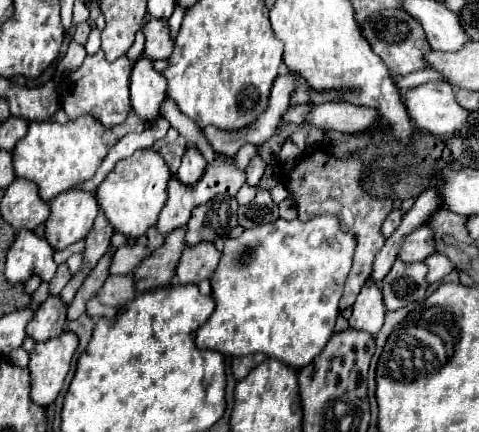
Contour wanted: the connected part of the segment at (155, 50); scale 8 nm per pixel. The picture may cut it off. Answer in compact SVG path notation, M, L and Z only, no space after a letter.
M149 18L147 26L143 28L145 34L145 52L143 56L149 60L167 60L173 52L173 42L169 38L169 26L165 20Z

